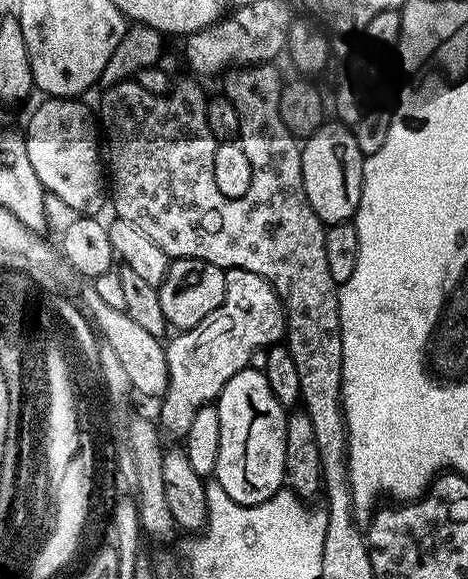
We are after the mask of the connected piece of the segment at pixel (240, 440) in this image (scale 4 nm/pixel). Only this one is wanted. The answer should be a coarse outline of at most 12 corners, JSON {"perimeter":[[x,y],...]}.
{"perimeter":[[267,375],[225,382],[214,479],[235,504],[285,484],[288,413]]}

